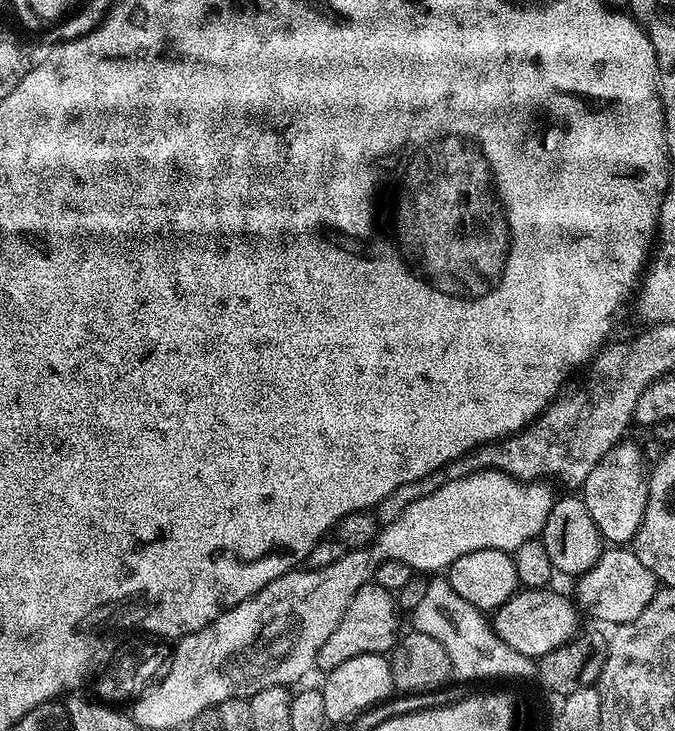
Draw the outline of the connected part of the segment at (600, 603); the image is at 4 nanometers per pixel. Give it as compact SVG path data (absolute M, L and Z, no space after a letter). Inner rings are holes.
M608 546L604 553L594 562L589 572L584 573L575 581L575 603L581 613L589 612L596 620L601 620L607 626L634 622L646 606L655 598L658 591L658 581L642 562L638 562L635 552L628 546Z

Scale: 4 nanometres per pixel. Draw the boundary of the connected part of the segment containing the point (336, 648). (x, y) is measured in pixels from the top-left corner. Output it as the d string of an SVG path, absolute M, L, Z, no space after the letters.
M375 582L364 584L354 594L350 606L346 606L346 614L342 614L334 634L330 634L330 638L326 638L322 645L322 650L318 650L315 667L321 668L321 673L327 674L342 666L342 662L358 658L362 654L391 653L398 639L396 612L398 613L398 605L393 593Z

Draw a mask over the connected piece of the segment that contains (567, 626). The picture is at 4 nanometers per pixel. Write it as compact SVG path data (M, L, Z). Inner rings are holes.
M526 588L518 590L504 605L496 609L491 617L492 629L518 654L529 658L539 658L558 650L563 644L577 635L576 616L578 608L571 599L568 600L548 588Z

